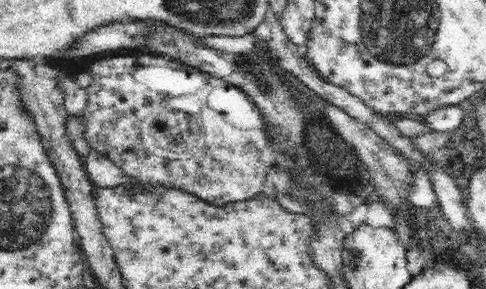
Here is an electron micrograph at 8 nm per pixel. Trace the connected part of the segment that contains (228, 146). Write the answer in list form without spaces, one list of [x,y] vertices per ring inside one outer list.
[[[148,53],[137,56],[124,54],[103,58],[91,63],[86,69],[86,73],[90,75],[90,84],[83,92],[86,95],[86,106],[81,115],[85,130],[83,132],[84,137],[93,148],[97,148],[100,152],[107,154],[118,166],[122,167],[126,175],[145,182],[143,188],[146,188],[146,185],[155,186],[160,184],[166,187],[183,189],[185,192],[196,194],[202,200],[214,205],[244,201],[261,193],[266,193],[266,195],[276,198],[275,191],[290,195],[288,190],[291,177],[277,172],[274,168],[277,163],[280,165],[283,160],[280,157],[280,153],[274,151],[272,143],[268,141],[270,135],[264,129],[264,117],[260,116],[258,107],[250,101],[246,93],[240,88],[224,82],[224,80],[199,68],[188,66],[187,63],[168,58],[167,56],[163,57],[162,55],[151,55]]]

